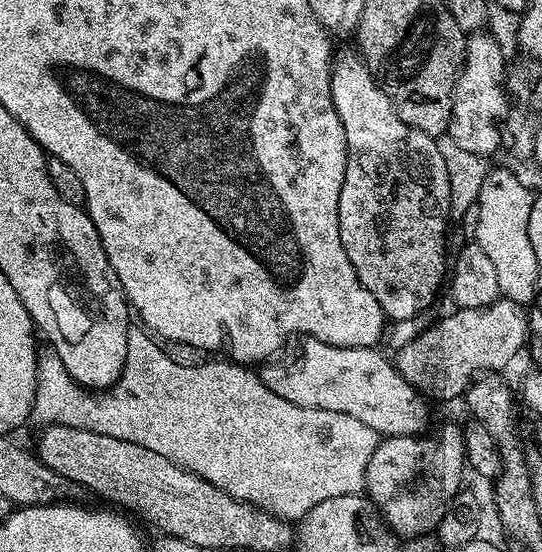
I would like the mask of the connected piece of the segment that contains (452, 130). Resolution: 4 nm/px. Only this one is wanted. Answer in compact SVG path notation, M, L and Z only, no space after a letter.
M473 32L465 39L465 57L453 93L453 107L448 133L459 148L490 156L500 151L500 130L505 119L510 117L510 95L507 93L507 65L501 46L489 32Z

